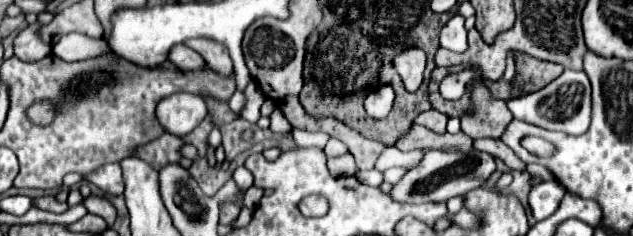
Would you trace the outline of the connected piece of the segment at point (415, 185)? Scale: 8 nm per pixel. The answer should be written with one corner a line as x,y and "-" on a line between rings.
440,150
426,152
420,166
414,170
408,170
390,190
392,200
402,204
426,204
426,202
446,202
452,196
466,194
474,188
484,186
484,182
492,176
496,170
494,158
486,152
468,152
468,154
448,154

